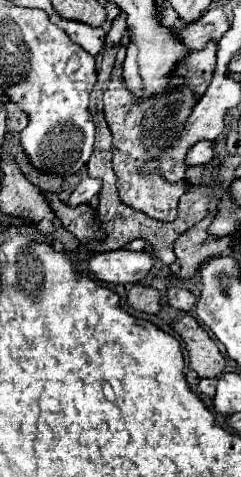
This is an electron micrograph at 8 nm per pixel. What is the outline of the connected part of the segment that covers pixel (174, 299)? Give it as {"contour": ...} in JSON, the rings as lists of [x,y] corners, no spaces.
{"contour":[[[172,286],[166,294],[166,300],[168,304],[172,304],[174,308],[178,310],[190,310],[194,304],[196,304],[196,296],[186,290],[186,288],[178,288],[178,286]]]}

